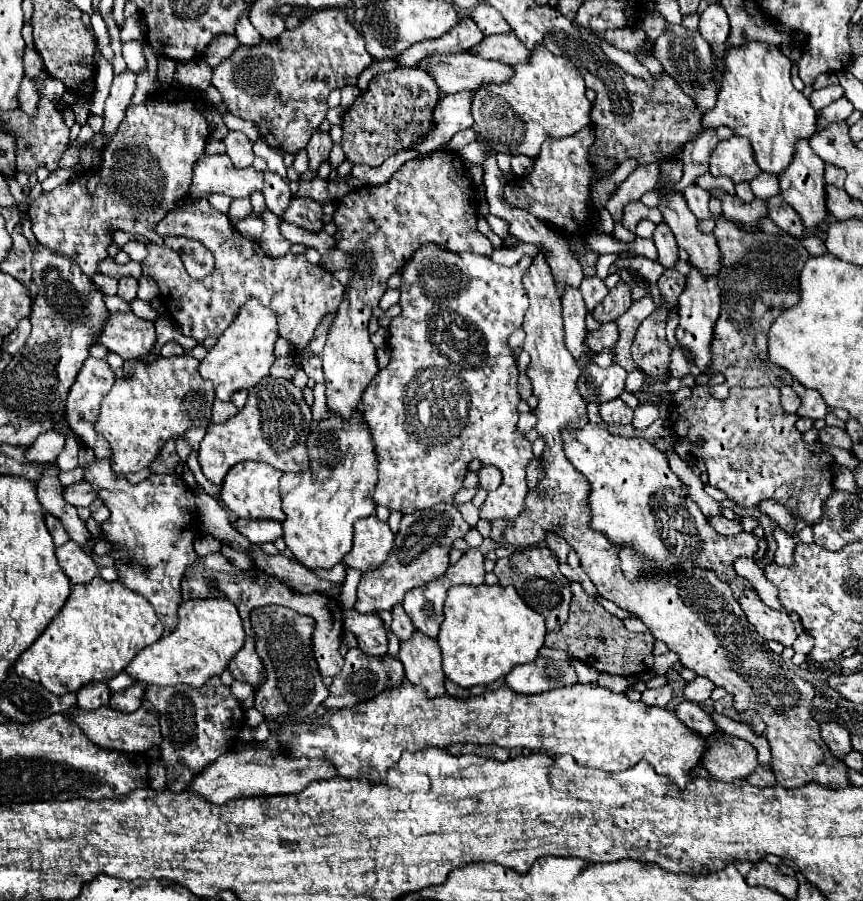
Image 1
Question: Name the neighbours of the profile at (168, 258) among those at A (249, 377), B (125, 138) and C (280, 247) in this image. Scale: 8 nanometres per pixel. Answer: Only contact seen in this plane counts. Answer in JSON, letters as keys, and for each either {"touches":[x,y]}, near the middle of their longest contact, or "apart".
{"A":{"touches":[261,305]},"B":{"touches":[166,215]},"C":{"touches":[267,254]}}

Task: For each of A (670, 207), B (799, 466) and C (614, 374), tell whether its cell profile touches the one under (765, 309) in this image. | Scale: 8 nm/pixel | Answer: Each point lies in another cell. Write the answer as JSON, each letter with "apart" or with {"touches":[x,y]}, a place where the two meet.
{"A":{"touches":[720,252]},"B":{"touches":[759,386]},"C":"apart"}

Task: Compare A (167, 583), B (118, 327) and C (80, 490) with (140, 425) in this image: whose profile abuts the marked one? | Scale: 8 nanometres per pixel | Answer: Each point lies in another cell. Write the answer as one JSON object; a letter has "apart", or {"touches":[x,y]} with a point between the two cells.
{"A":{"touches":[113,472]},"B":{"touches":[133,358]},"C":"apart"}

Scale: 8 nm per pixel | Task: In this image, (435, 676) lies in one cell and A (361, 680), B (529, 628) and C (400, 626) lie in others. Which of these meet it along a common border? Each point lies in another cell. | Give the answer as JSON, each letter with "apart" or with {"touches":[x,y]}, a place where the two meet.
{"A":{"touches":[403,666]},"B":{"touches":[441,659]},"C":{"touches":[410,637]}}

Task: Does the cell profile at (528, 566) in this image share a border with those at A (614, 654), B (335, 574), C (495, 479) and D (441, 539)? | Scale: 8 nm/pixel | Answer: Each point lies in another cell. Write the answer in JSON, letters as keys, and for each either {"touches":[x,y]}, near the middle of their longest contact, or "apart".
{"A":{"touches":[568,609]},"B":"apart","C":"apart","D":"apart"}

